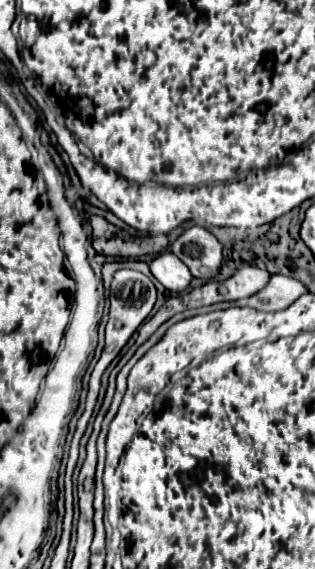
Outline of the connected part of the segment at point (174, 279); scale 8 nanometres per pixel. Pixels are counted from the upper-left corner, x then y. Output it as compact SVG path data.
M164 252L156 256L150 262L150 270L156 276L156 280L172 292L184 292L192 282L192 274L188 272L188 266L184 266L182 260L176 258L172 252Z

